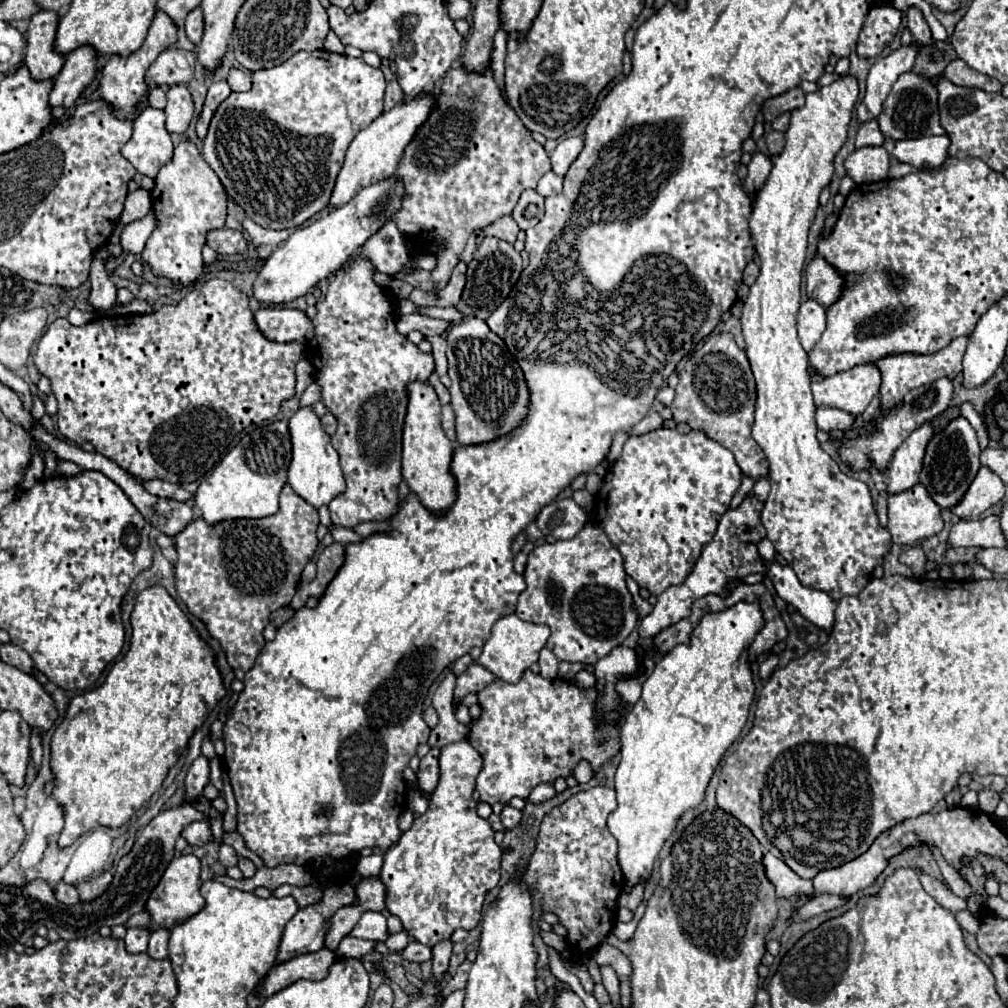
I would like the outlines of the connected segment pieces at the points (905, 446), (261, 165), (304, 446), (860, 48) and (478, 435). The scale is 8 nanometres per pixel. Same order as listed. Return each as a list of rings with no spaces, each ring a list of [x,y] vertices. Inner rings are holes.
[[[923,424],[895,450],[891,468],[887,470],[889,494],[909,490],[911,486],[915,486],[915,482],[919,482],[925,450],[931,438],[933,438],[933,426]]]
[[[327,50],[297,52],[275,68],[253,72],[253,88],[249,92],[233,92],[221,102],[203,140],[203,158],[223,182],[227,194],[253,222],[269,230],[299,228],[313,214],[329,206],[347,146],[357,132],[367,128],[383,112],[383,96],[383,72],[371,68],[361,58]]]
[[[299,408],[289,420],[291,442],[293,442],[293,460],[289,466],[289,486],[311,506],[321,508],[333,498],[345,492],[343,472],[339,468],[339,454],[331,446],[331,438],[323,432],[321,420],[311,412],[311,408]]]
[[[871,6],[857,40],[857,54],[863,58],[873,58],[881,54],[885,44],[889,44],[895,34],[897,26],[893,26],[893,6]]]
[[[469,318],[451,326],[447,334],[447,358],[451,378],[451,406],[457,416],[457,444],[475,446],[495,442],[523,424],[529,410],[529,386],[521,366],[515,362],[505,342],[479,318]]]

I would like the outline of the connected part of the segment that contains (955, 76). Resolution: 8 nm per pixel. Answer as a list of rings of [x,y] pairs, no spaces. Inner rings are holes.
[[[959,58],[945,68],[943,76],[949,78],[949,80],[951,80],[953,84],[957,84],[957,86],[981,88],[981,90],[985,90],[985,92],[1001,92],[1001,90],[1003,90],[1003,84],[1001,84],[999,80],[971,70],[971,68],[969,68],[963,60],[959,60]]]

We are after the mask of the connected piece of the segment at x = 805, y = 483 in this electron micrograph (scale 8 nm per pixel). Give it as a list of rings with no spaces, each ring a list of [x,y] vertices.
[[[851,74],[841,76],[829,86],[807,94],[805,106],[791,110],[791,124],[785,132],[785,146],[779,154],[771,156],[771,172],[763,188],[753,198],[753,214],[749,220],[749,232],[757,250],[759,278],[749,288],[749,296],[743,304],[741,326],[747,342],[747,358],[757,382],[755,424],[753,438],[763,448],[769,460],[771,492],[761,510],[761,522],[767,530],[767,538],[775,550],[795,570],[799,582],[809,588],[825,590],[835,600],[841,596],[855,596],[873,578],[873,568],[883,562],[883,556],[891,548],[891,534],[879,526],[869,488],[843,474],[837,462],[831,460],[815,438],[815,404],[811,396],[811,380],[807,374],[807,352],[797,338],[797,310],[801,302],[801,272],[805,266],[807,234],[819,208],[819,194],[833,178],[833,158],[847,142],[847,130],[855,102],[859,98],[859,80]]]

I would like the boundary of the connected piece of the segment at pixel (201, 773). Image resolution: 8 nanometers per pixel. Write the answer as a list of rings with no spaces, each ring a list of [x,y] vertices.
[[[199,756],[185,778],[185,794],[183,794],[183,804],[193,804],[203,796],[203,788],[209,784],[209,762],[207,758]]]

